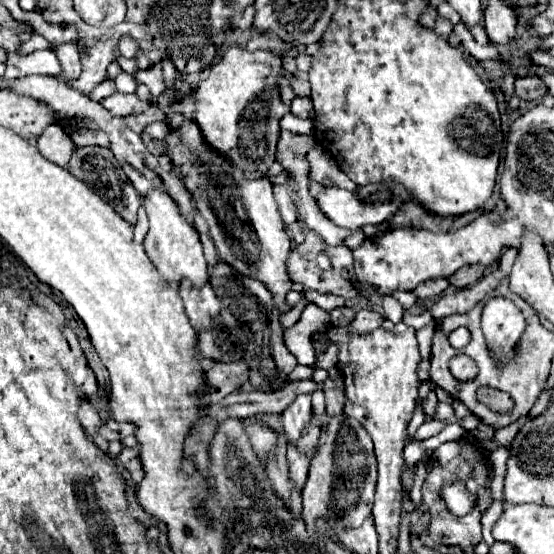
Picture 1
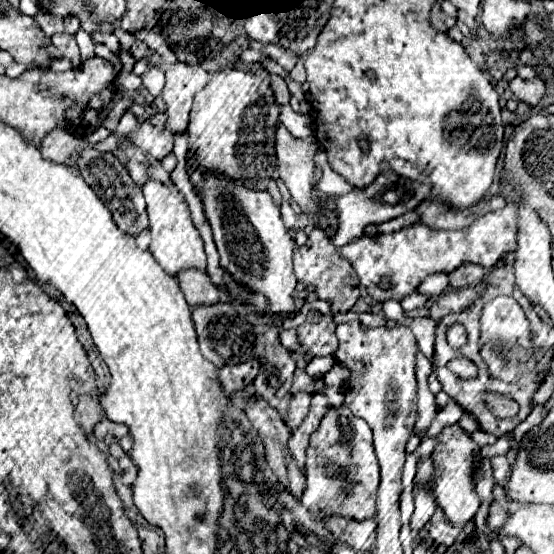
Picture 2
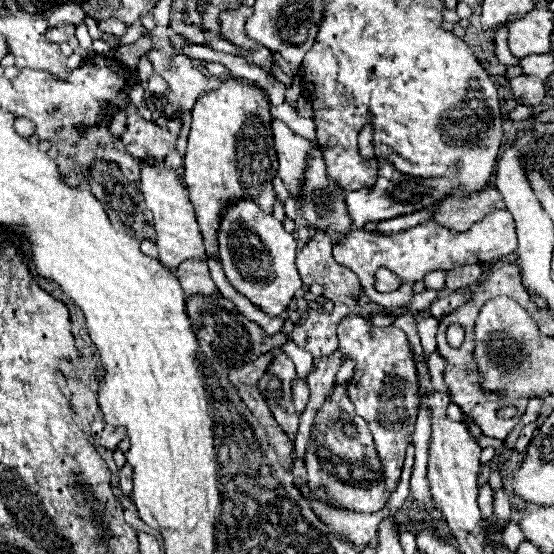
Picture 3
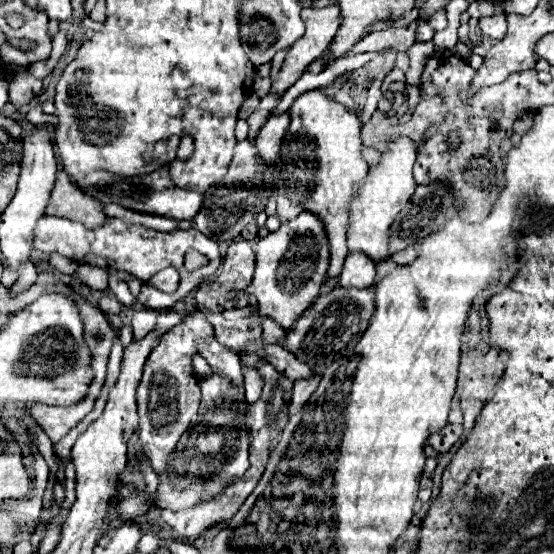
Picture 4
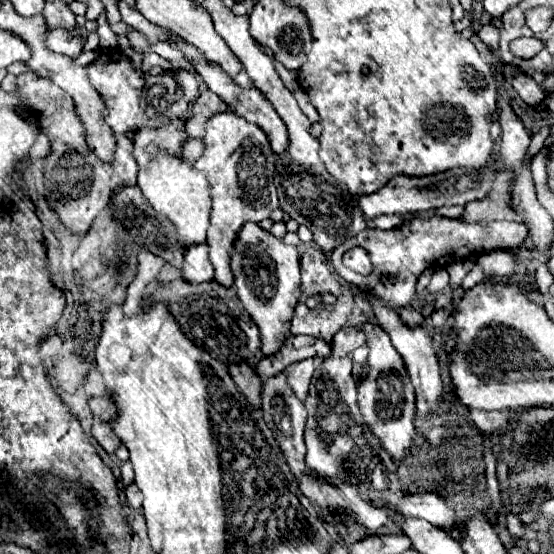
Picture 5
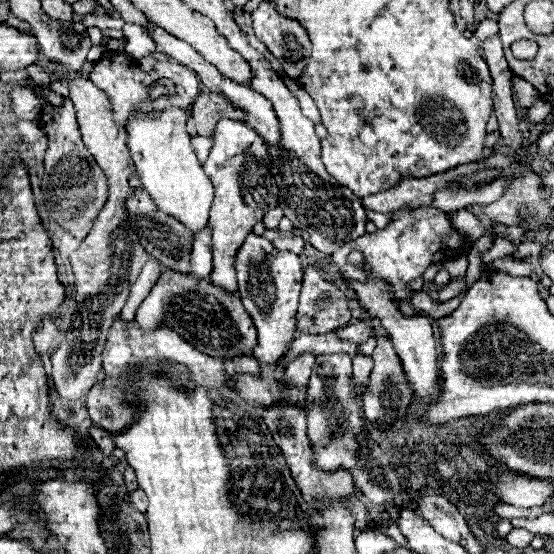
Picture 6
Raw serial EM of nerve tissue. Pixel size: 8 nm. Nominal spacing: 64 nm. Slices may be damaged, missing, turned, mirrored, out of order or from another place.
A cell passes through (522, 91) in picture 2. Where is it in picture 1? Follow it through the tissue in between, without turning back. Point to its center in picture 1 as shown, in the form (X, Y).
(526, 88)

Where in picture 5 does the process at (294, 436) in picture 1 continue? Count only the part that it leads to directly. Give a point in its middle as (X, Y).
(300, 374)

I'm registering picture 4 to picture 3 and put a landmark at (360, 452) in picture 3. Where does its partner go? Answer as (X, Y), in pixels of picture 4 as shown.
(193, 452)

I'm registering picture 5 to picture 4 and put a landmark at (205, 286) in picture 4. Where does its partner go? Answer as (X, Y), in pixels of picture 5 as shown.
(348, 286)

